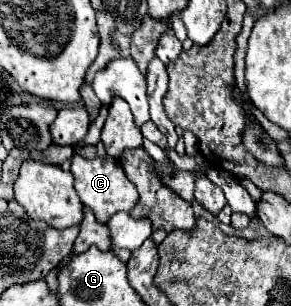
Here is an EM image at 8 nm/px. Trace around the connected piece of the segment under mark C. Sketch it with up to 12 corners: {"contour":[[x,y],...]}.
{"contour":[[73,155],[79,199],[107,223],[139,199],[119,159]]}

